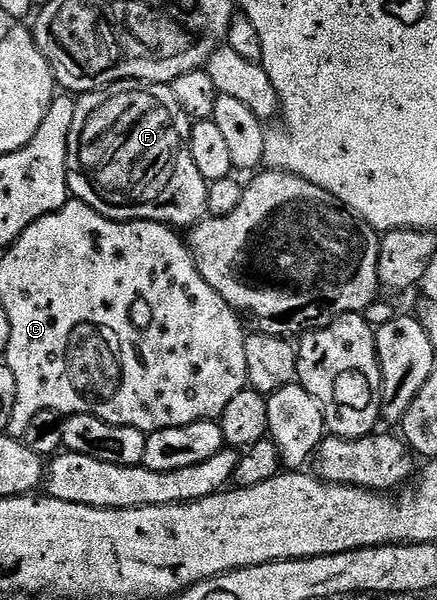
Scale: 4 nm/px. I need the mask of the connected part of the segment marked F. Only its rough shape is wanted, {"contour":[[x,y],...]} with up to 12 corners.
{"contour":[[165,83],[76,98],[70,194],[192,227],[209,182]]}

